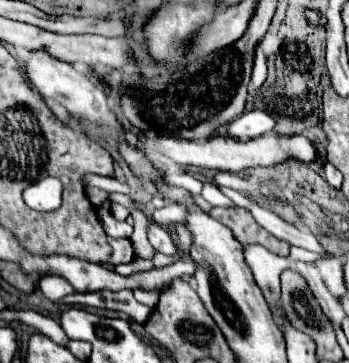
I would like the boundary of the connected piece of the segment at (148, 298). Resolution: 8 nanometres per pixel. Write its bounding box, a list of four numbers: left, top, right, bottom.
[134,289,158,307]

